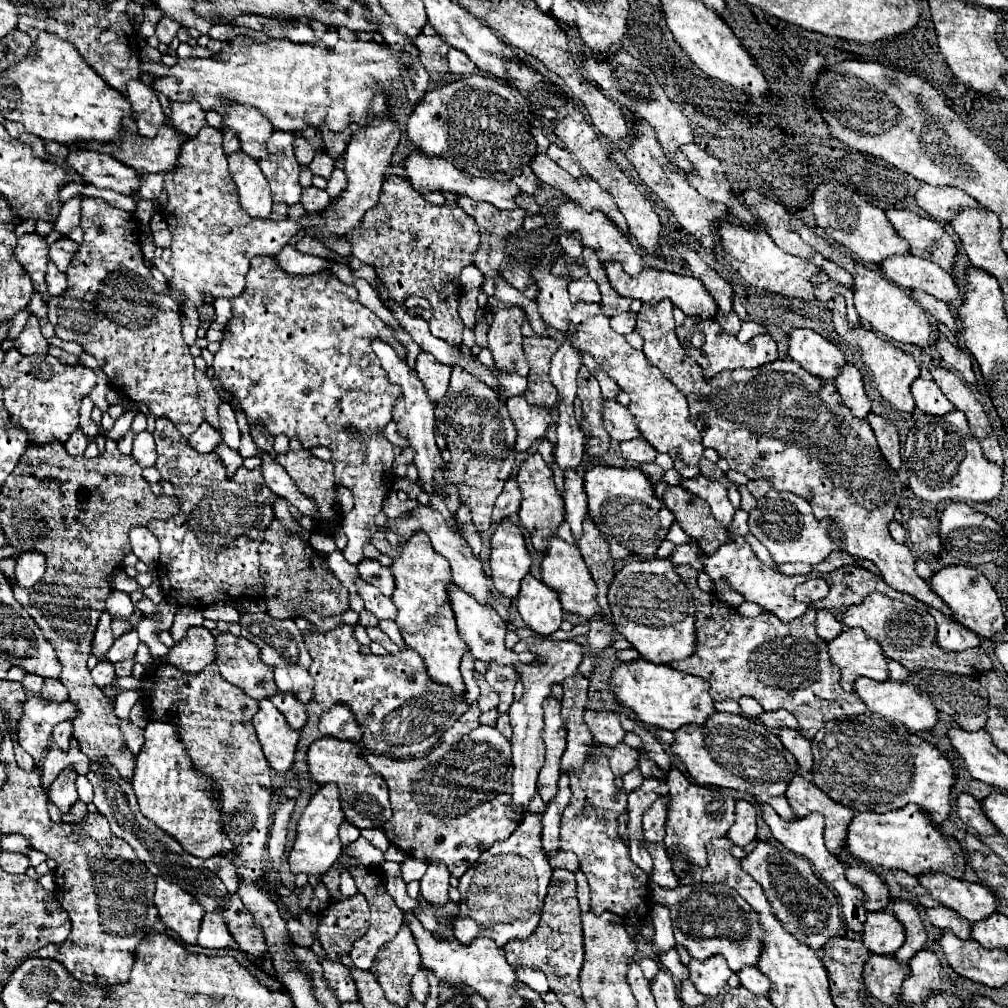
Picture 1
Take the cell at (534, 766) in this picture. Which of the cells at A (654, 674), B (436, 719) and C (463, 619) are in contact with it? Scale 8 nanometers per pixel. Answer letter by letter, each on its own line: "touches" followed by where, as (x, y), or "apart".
A: apart
B: apart
C: touches (522, 652)

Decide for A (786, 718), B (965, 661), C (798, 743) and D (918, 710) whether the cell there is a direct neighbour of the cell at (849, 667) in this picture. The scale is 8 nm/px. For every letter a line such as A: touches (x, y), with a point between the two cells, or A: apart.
A: apart
B: touches (869, 638)
C: apart
D: touches (867, 677)

